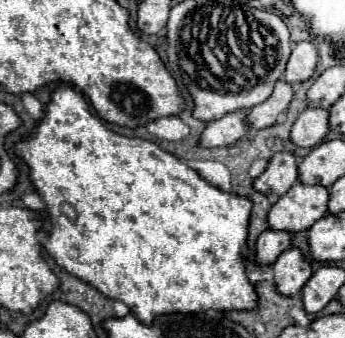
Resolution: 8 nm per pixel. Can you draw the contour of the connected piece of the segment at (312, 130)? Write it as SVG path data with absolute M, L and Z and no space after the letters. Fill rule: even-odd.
M307 107L291 129L291 141L299 147L315 147L329 133L329 109Z

